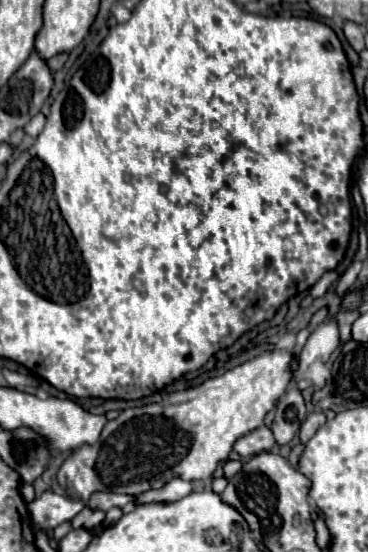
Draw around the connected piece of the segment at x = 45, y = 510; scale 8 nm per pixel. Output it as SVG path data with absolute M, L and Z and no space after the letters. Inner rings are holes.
M44 491L32 503L28 503L30 517L40 529L54 529L64 521L72 521L84 509L82 501L72 501L54 491Z

